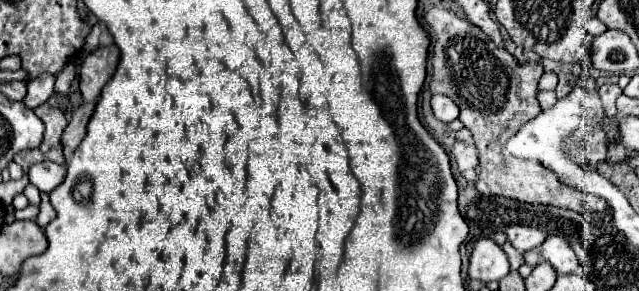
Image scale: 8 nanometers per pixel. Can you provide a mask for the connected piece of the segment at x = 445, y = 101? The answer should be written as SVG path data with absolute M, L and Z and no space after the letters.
M434 94L430 104L432 104L434 116L436 116L438 120L442 120L442 122L452 122L452 120L456 120L458 114L460 114L458 106L456 106L450 98L446 98L446 96L442 96L442 94Z

